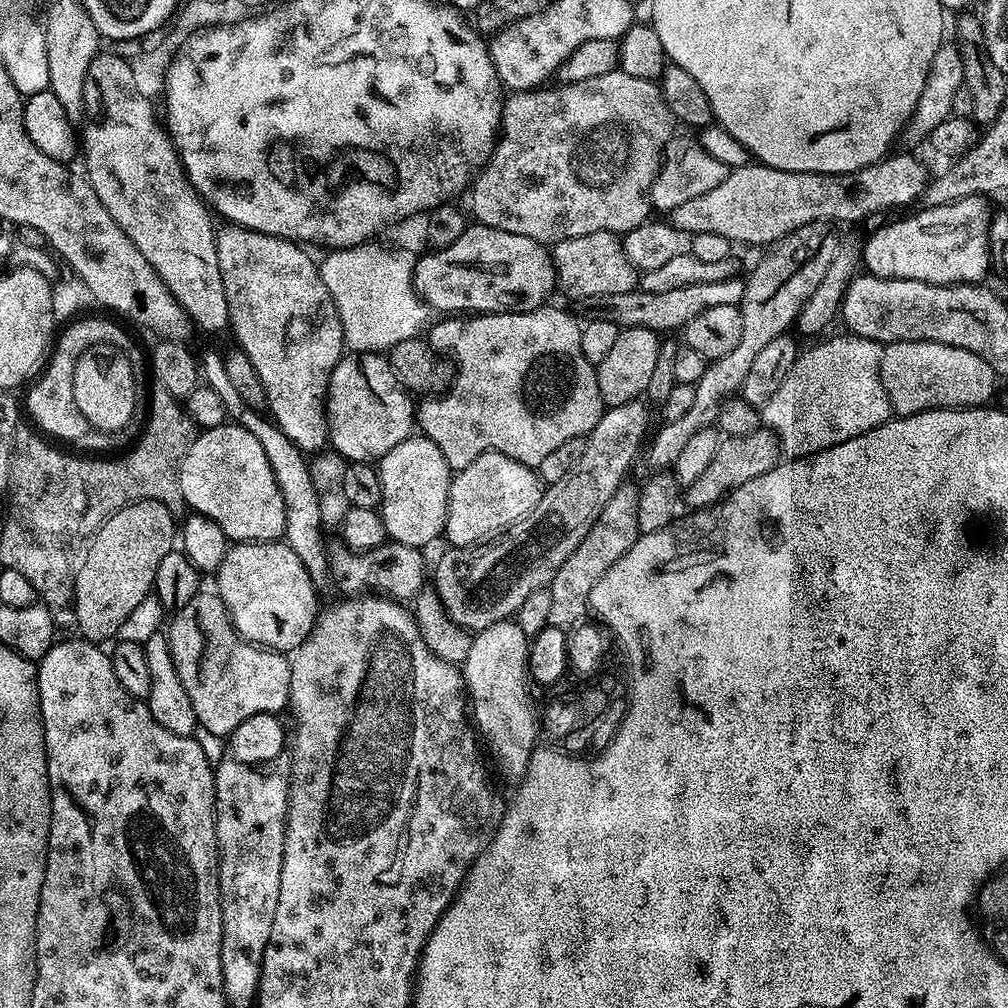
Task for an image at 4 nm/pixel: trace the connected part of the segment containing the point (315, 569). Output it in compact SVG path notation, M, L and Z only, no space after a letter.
M245 408L242 416L236 422L249 430L254 438L262 445L262 450L269 459L270 468L282 493L284 534L286 544L298 555L299 561L307 568L313 583L320 584L328 576L328 558L326 555L326 542L322 540L324 531L321 514L318 507L318 494L315 493L314 482L311 481L309 461L305 453L291 441L283 431L261 411Z

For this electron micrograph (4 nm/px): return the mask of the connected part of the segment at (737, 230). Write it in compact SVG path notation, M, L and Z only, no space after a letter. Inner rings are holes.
M889 154L878 164L865 164L857 167L854 172L846 174L826 174L825 172L794 172L782 171L774 167L766 167L759 162L744 167L731 169L722 185L714 187L709 193L700 194L682 202L669 213L668 222L678 230L696 235L698 233L718 234L731 243L764 244L770 246L788 236L803 225L814 221L837 222L845 220L852 224L862 220L874 212L884 212L887 208L900 208L903 204L915 205L930 181L930 173L912 156L895 156Z

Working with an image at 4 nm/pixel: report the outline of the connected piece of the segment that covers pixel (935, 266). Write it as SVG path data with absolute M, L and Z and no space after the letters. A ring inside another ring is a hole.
M983 195L964 197L932 209L921 207L917 215L905 215L908 228L904 228L904 236L908 236L908 240L916 236L916 244L908 244L908 240L904 240L904 252L900 252L900 218L893 219L869 240L867 238L863 249L863 267L883 280L980 284L983 276L990 272L989 228L993 213L988 212L987 202ZM908 248L916 248L916 252L908 252Z

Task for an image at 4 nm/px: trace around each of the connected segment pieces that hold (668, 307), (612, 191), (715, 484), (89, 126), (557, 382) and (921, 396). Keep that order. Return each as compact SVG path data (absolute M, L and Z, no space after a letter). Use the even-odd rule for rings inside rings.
M708 280L705 284L684 284L681 288L666 286L661 292L646 292L633 290L626 294L610 294L609 296L589 296L589 317L598 320L609 320L619 324L621 329L648 328L657 334L668 334L671 328L683 329L698 314L702 314L708 308L714 306L739 305L744 297L744 280ZM666 332L666 333L664 333Z
M617 70L610 74L602 74L602 78L589 78L586 82L560 84L555 86L556 88L552 87L541 86L532 89L530 92L512 92L505 99L496 148L492 151L488 163L480 169L470 188L470 193L472 192L472 212L480 219L477 221L486 228L506 230L510 234L522 234L526 238L541 242L569 240L575 236L585 236L591 232L623 234L634 230L639 224L643 224L649 219L648 191L654 182L656 171L660 168L664 148L674 135L672 112L666 106L664 95L660 92L659 83L646 78L630 78L630 74Z
M763 426L754 430L754 434L742 434L721 439L718 450L714 450L714 459L710 461L710 466L706 466L706 470L695 482L687 485L682 499L685 505L692 510L710 508L720 503L738 486L750 482L750 478L758 478L758 474L766 474L766 470L781 463L781 460L780 441L777 440L776 433Z
M98 54L86 70L86 80L82 86L84 99L84 136L82 132L82 156L84 152L83 175L88 184L98 194L98 202L106 206L110 218L122 226L126 238L142 250L142 258L154 266L158 278L166 282L170 294L184 310L197 329L204 332L220 332L229 327L226 290L222 286L222 270L218 270L216 253L217 229L212 228L213 213L204 199L194 190L184 173L184 165L172 144L165 125L156 121L157 114L149 103L132 99L113 83L110 73L117 65Z
M545 306L535 312L440 318L435 324L436 321L427 329L426 339L437 353L447 354L454 361L454 379L439 398L425 399L428 401L421 408L419 405L418 428L442 450L442 458L453 470L470 466L484 452L501 452L539 469L542 458L562 446L562 442L587 437L597 426L606 409L599 392L597 369L580 349L581 325L575 324L566 313Z
M899 340L883 345L883 350L880 359L880 381L896 416L913 416L935 408L978 408L987 405L991 401L988 399L996 392L996 371L982 358L978 358L978 354L970 354L970 350L929 340Z

